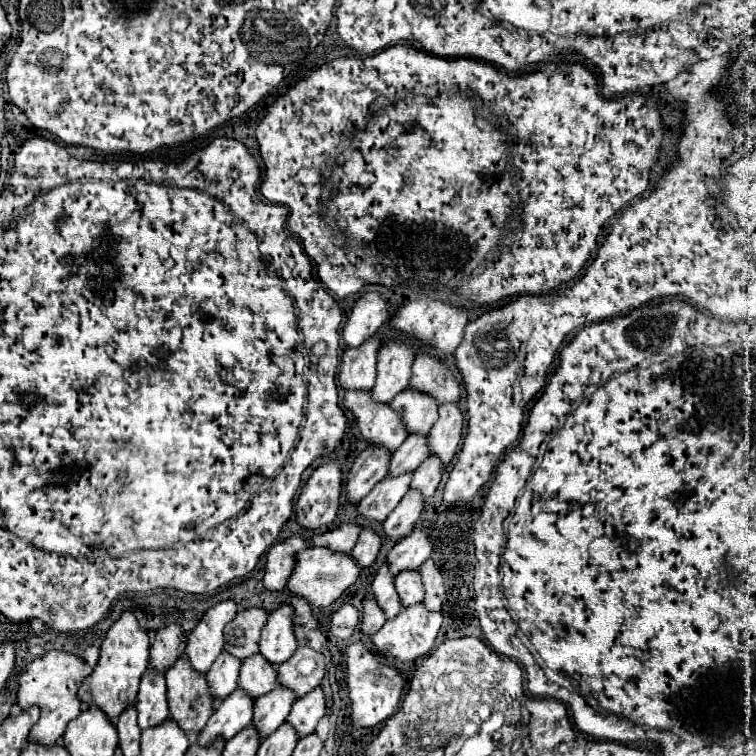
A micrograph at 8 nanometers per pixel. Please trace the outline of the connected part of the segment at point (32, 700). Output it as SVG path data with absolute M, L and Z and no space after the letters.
M48 651L44 657L34 659L26 671L20 675L18 687L18 705L28 709L32 705L40 707L40 719L30 731L30 741L38 741L42 745L52 745L64 733L68 721L78 717L82 711L82 703L78 699L78 687L86 675L92 673L92 667L78 655L66 651Z

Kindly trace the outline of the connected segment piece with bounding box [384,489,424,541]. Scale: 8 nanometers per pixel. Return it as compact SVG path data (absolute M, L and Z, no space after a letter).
M410 489L406 497L402 497L398 507L384 521L386 535L394 541L400 541L400 537L410 533L410 529L416 525L422 509L424 509L424 495L418 489Z

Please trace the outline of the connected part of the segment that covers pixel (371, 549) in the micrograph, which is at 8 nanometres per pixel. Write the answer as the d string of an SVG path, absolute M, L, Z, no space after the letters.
M366 527L366 529L362 529L362 533L360 533L360 539L358 539L358 543L354 545L352 555L354 555L354 559L356 559L362 567L370 567L370 565L376 561L380 547L382 547L382 537L380 537L372 527Z

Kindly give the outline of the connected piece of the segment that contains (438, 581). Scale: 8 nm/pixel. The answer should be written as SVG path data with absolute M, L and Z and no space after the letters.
M428 559L428 561L420 567L420 573L422 573L424 589L426 589L424 605L430 607L430 609L440 611L440 609L442 609L442 601L444 601L444 597L446 597L446 591L444 591L444 579L442 579L442 573L440 573L438 565L436 565L432 559Z

